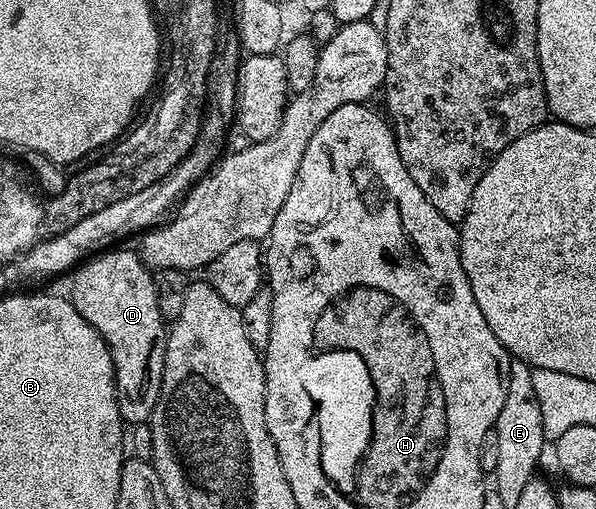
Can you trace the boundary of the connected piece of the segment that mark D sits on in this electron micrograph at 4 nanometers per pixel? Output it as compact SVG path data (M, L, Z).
M135 250L106 252L74 269L69 299L77 314L99 331L111 352L115 367L115 401L121 418L128 425L146 425L161 394L169 332L157 306L155 276L143 263L143 257Z

